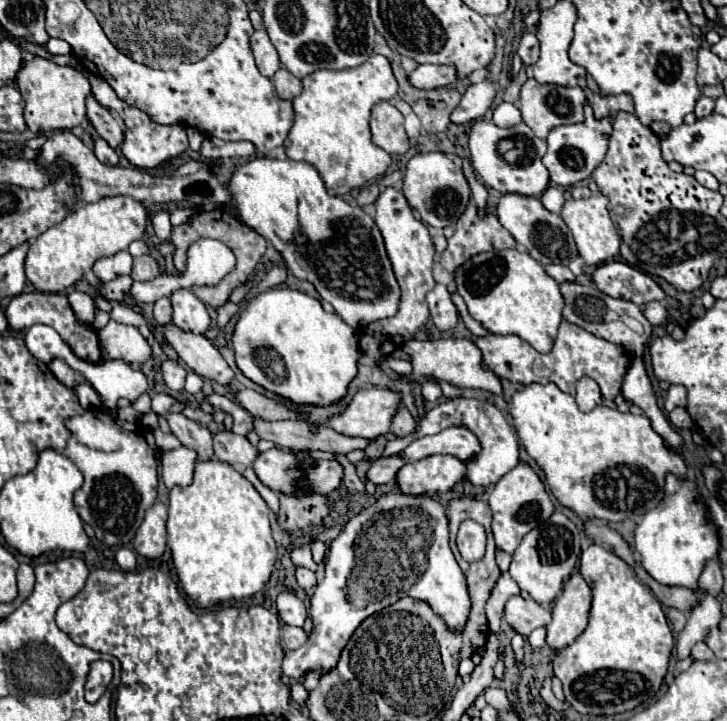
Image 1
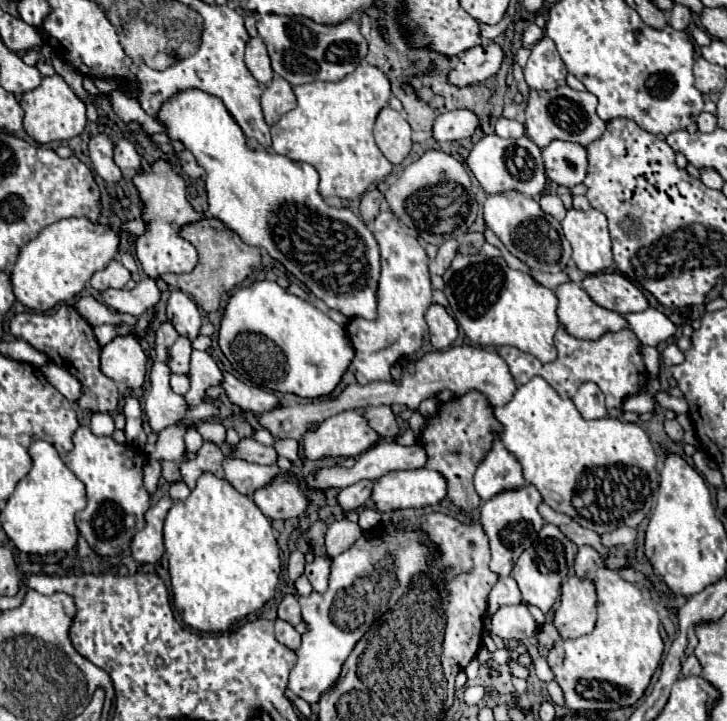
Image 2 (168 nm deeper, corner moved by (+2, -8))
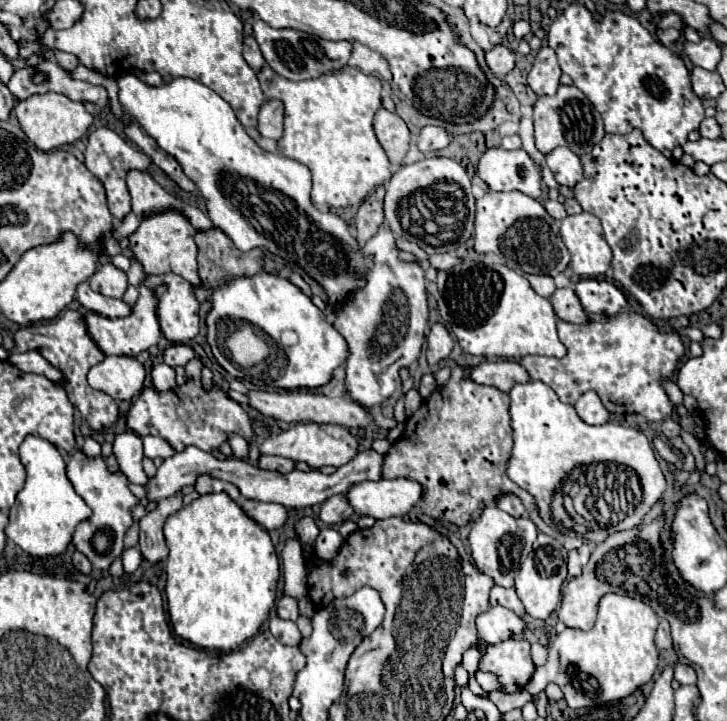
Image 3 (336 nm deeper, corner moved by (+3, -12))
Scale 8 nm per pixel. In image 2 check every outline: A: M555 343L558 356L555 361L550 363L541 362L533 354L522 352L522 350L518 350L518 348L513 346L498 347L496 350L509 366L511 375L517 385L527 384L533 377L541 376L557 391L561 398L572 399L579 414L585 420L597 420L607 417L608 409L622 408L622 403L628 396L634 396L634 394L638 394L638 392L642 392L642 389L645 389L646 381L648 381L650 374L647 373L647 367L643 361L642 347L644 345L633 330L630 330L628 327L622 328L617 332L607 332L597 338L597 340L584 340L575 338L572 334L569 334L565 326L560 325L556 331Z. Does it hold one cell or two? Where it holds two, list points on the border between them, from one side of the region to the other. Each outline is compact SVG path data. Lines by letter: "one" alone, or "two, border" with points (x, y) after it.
A: two, border (572, 399), (576, 390), (585, 381), (592, 381), (603, 394), (605, 405), (608, 408)

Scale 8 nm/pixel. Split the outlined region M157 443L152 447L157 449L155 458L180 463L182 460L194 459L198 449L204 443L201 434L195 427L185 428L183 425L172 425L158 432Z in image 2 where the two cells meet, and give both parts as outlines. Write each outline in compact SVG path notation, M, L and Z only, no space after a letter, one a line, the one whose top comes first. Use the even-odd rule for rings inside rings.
M172 425L164 428L158 432L157 443L152 447L157 449L155 458L170 460L174 463L180 463L184 459L186 446L184 442L184 435L186 428L182 425Z
M195 427L186 428L184 435L186 452L183 460L194 459L195 455L197 455L198 449L201 449L201 446L204 443L204 440L201 437L201 434L197 432Z

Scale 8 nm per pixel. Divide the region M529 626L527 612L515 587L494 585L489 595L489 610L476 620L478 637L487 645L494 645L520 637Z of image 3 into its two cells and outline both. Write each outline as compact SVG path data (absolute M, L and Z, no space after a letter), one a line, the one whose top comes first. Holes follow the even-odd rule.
M494 585L489 595L489 607L494 606L505 606L518 616L527 618L527 612L522 601L518 598L515 587L504 588L503 586Z
M505 606L489 607L476 620L478 637L487 644L505 642L509 638L520 637L531 626L528 618L522 618Z

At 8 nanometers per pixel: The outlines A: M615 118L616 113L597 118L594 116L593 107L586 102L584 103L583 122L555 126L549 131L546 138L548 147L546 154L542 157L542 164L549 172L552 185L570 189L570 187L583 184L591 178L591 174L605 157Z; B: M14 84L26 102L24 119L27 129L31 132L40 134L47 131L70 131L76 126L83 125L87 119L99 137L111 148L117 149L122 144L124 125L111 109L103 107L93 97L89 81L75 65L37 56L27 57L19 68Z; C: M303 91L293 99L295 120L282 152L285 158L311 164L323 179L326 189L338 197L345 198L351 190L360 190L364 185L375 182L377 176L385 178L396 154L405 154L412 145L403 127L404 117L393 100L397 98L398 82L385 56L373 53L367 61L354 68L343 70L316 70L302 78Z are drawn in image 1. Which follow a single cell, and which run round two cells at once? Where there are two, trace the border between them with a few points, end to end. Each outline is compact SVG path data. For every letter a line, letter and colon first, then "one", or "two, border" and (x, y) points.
A: one
B: two, border (91, 92), (85, 100), (86, 118)
C: two, border (390, 101), (381, 100), (370, 109), (369, 130), (371, 140), (394, 156)

